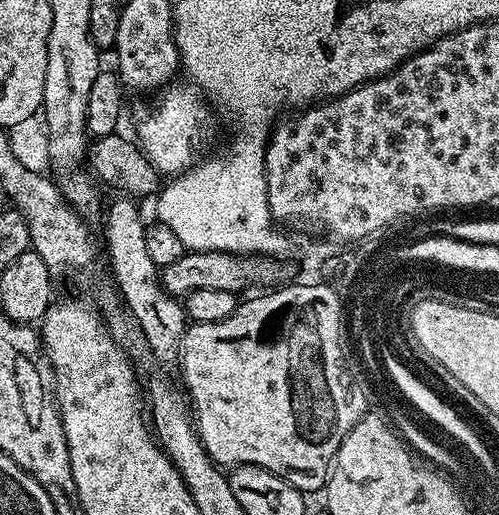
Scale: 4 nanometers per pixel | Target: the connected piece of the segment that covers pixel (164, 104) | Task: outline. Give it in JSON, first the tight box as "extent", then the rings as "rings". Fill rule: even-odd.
{"extent":[137,84,216,176],"rings":[[[190,84],[168,85],[159,96],[159,103],[139,122],[137,145],[160,175],[179,176],[200,161],[203,146],[209,145],[215,134],[216,115],[202,93]]]}

